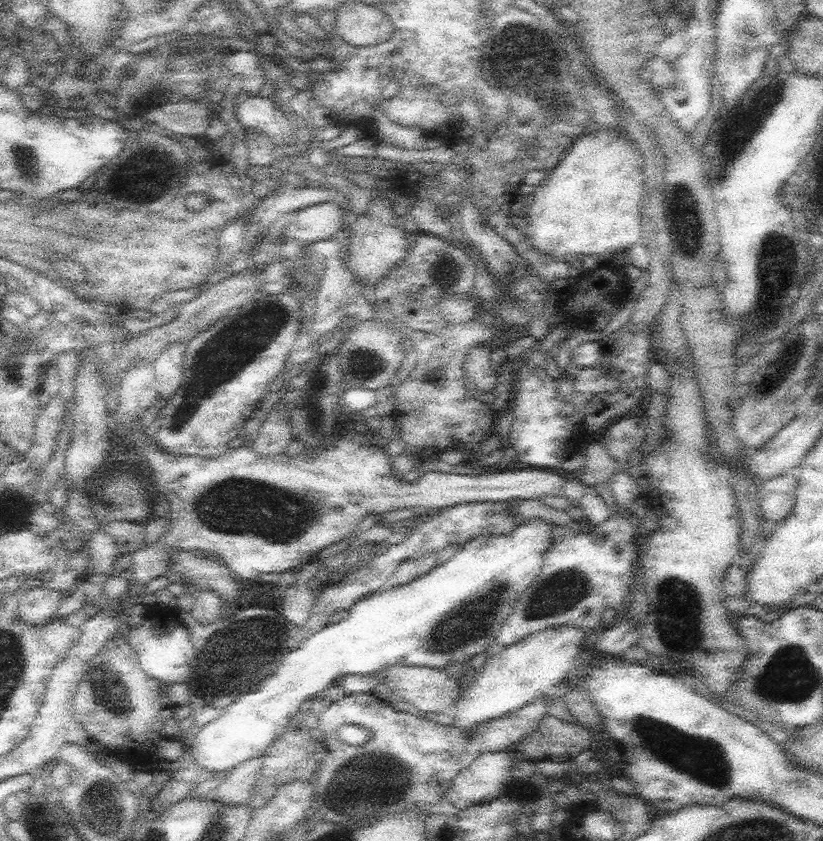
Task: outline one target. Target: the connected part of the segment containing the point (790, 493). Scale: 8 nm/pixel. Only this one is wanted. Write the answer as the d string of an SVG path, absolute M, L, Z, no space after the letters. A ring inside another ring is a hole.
M797 472L793 476L779 476L773 480L767 480L757 490L757 502L763 512L763 518L779 526L791 512L797 496Z

